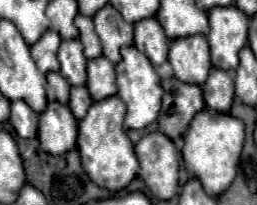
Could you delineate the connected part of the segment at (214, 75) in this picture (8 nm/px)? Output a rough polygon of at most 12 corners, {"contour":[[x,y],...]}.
{"contour":[[211,68],[201,86],[207,108],[229,112],[233,74]]}

